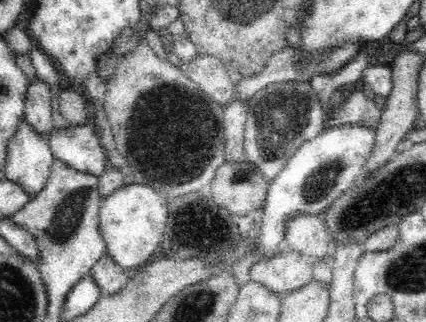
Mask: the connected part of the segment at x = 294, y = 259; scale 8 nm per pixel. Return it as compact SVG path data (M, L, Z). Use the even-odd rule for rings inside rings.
M284 248L278 255L269 259L260 259L255 263L250 271L250 280L259 282L269 291L273 291L281 296L289 292L303 289L314 278L314 267L303 260L301 253L296 250Z

